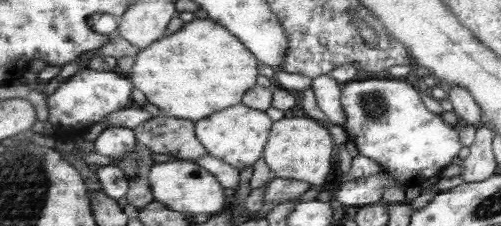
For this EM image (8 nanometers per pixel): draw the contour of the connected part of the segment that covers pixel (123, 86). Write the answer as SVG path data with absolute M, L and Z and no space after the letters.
M83 67L73 77L59 85L55 92L47 96L49 117L46 121L53 128L73 127L75 130L87 130L92 123L101 121L106 115L133 105L131 97L134 85L130 78L110 71L93 70Z

